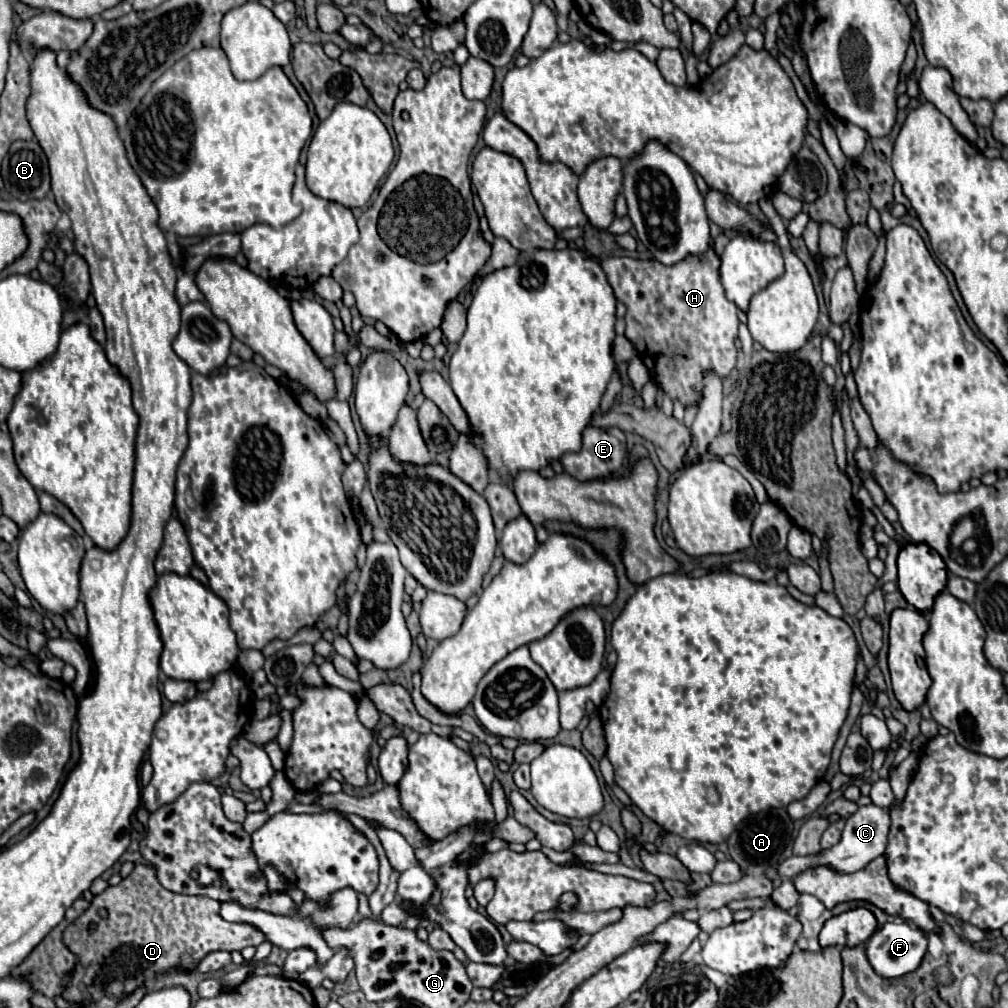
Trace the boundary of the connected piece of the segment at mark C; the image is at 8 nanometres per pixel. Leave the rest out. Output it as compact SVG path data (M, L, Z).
M875 804L859 806L857 812L847 818L845 828L843 828L843 836L835 846L831 846L829 850L821 850L815 856L791 856L779 864L777 872L781 878L795 878L799 872L805 872L807 868L815 868L815 866L829 866L839 874L857 872L885 852L887 834L889 834L889 812L885 808L875 806Z

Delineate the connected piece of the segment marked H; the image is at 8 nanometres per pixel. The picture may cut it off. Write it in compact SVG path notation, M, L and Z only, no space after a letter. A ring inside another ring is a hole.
M713 246L703 256L691 256L675 266L663 266L657 260L607 258L601 268L615 298L627 308L625 338L643 358L653 382L685 408L699 406L703 400L703 376L715 372L725 380L737 364L737 306L725 298Z

